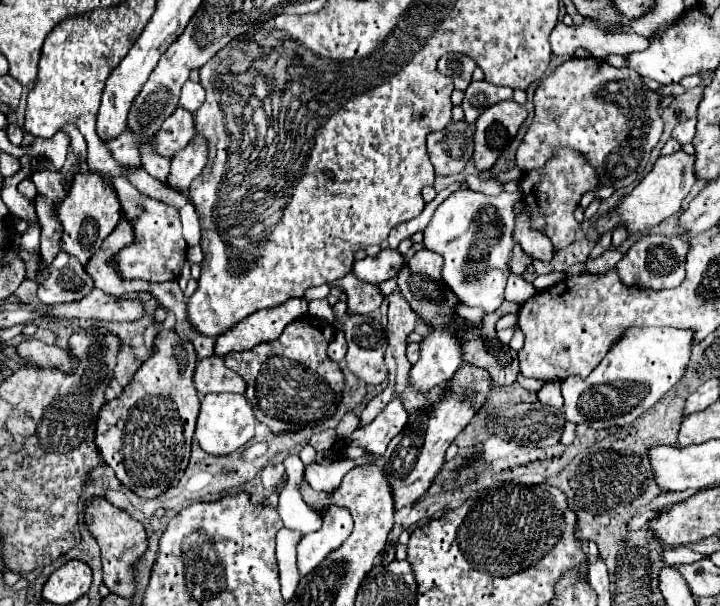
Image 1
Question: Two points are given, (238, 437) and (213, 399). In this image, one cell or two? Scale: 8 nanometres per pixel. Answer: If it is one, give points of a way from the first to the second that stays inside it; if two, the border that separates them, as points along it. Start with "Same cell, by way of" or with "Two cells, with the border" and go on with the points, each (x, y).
Same cell, by way of (217, 421)

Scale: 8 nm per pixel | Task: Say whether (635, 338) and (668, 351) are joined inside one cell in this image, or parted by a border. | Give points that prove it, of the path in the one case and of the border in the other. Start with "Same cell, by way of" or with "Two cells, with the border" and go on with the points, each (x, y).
Same cell, by way of (651, 344)

